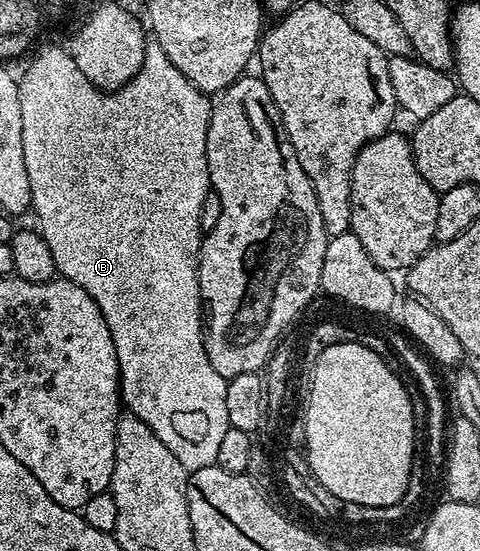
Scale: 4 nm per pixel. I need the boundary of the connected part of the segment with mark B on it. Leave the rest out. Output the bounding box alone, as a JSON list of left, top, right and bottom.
[19,40,230,471]

